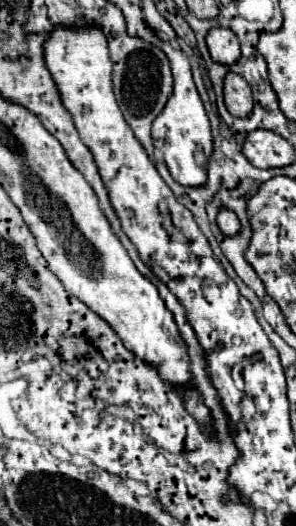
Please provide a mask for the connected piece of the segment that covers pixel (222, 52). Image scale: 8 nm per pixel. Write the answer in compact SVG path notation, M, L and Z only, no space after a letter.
M220 26L212 28L206 36L206 42L208 42L208 50L210 50L212 60L218 62L218 64L230 66L240 58L238 38L228 28L220 28Z

